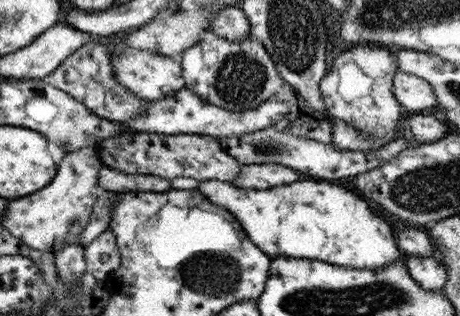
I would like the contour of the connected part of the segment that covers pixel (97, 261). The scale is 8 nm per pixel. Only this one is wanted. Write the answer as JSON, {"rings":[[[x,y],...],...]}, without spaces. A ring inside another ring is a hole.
{"rings":[[[103,230],[90,244],[83,247],[83,254],[87,272],[97,281],[110,283],[120,263],[113,232]]]}

